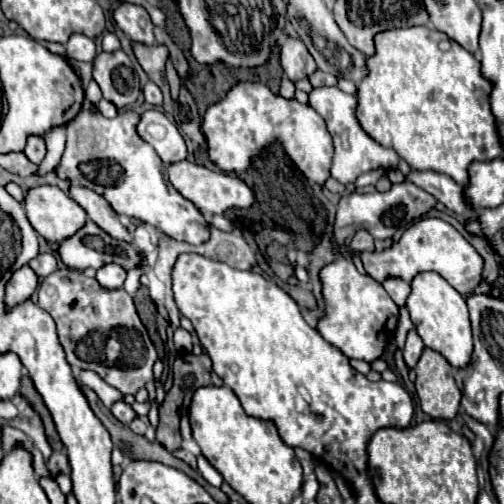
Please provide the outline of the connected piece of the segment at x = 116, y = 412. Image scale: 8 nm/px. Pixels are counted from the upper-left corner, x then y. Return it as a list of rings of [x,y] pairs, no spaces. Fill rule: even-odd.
[[[118,401],[116,405],[112,405],[112,415],[118,419],[118,421],[122,421],[122,423],[130,423],[134,417],[136,417],[136,411],[132,409],[132,405],[128,405],[128,403],[124,403],[124,401]]]

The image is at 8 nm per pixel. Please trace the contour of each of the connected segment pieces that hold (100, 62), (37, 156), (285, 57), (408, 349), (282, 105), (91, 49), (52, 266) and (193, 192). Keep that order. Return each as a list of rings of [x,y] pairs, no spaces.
[[[120,49],[114,53],[102,51],[94,61],[94,81],[100,85],[104,99],[114,103],[116,109],[132,105],[140,95],[138,77],[134,75],[132,61]]]
[[[30,137],[30,139],[28,139],[28,145],[26,145],[26,149],[24,149],[24,155],[26,155],[32,163],[40,163],[40,161],[44,159],[44,155],[46,155],[46,143],[44,143],[44,139],[40,139],[40,137]]]
[[[288,39],[284,43],[282,53],[280,53],[280,63],[290,81],[306,79],[318,69],[314,57],[310,55],[310,51],[300,39]]]
[[[410,329],[408,339],[406,339],[406,347],[404,347],[404,361],[408,367],[414,367],[422,355],[424,343],[420,339],[420,335],[416,333],[416,329]]]
[[[238,83],[220,103],[210,105],[202,119],[202,133],[206,137],[210,161],[222,171],[240,173],[248,169],[248,161],[252,161],[252,157],[256,157],[264,145],[280,141],[310,186],[323,186],[330,177],[334,145],[324,119],[310,105],[274,95],[262,83]]]
[[[72,35],[66,43],[66,53],[76,59],[76,61],[84,61],[84,63],[92,63],[96,57],[96,43],[94,39],[86,37],[86,35]]]
[[[38,253],[38,257],[34,257],[28,265],[30,265],[30,269],[32,269],[36,275],[40,275],[40,277],[46,277],[48,273],[52,273],[52,271],[58,269],[56,259],[54,259],[52,253]]]
[[[180,161],[180,163],[172,163],[172,165],[166,165],[166,171],[168,171],[168,177],[170,177],[170,183],[186,197],[190,199],[202,213],[206,219],[210,219],[212,215],[216,213],[224,213],[226,209],[230,207],[250,207],[254,197],[252,197],[252,189],[238,177],[230,177],[226,173],[218,173],[218,171],[210,171],[202,165],[196,165],[196,163],[190,163],[190,161]]]

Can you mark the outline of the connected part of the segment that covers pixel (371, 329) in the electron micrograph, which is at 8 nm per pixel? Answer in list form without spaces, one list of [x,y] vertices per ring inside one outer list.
[[[342,255],[324,265],[318,277],[322,281],[322,295],[326,301],[326,311],[316,323],[318,333],[350,359],[372,363],[382,357],[390,337],[388,319],[392,319],[392,337],[398,323],[398,305],[388,297],[384,287],[370,275],[360,273],[354,263]]]

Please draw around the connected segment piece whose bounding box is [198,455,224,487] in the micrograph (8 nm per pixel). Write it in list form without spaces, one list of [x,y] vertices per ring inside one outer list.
[[[200,455],[198,457],[198,471],[202,473],[202,477],[210,483],[210,485],[214,485],[214,487],[220,487],[222,485],[222,475],[208,463],[208,459],[204,457],[204,455]]]

